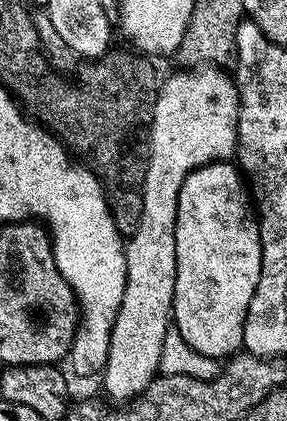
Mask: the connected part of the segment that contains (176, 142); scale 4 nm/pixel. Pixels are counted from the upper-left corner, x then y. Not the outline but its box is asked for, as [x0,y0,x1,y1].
[101,66,239,402]

